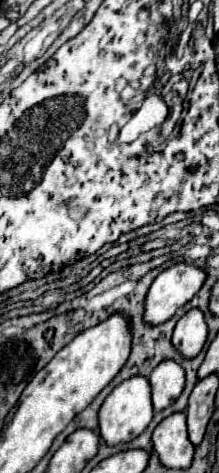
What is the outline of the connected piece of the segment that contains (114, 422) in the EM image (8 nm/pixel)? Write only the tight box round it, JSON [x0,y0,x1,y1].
[99,376,153,444]

